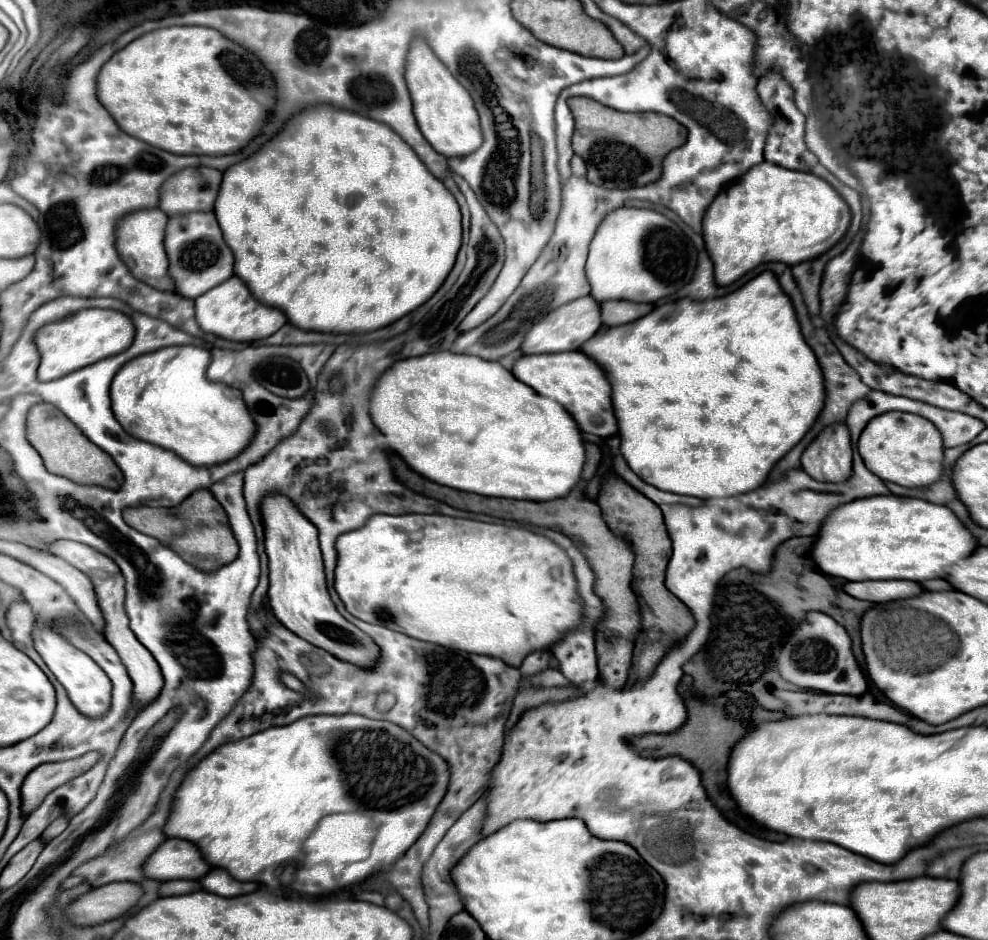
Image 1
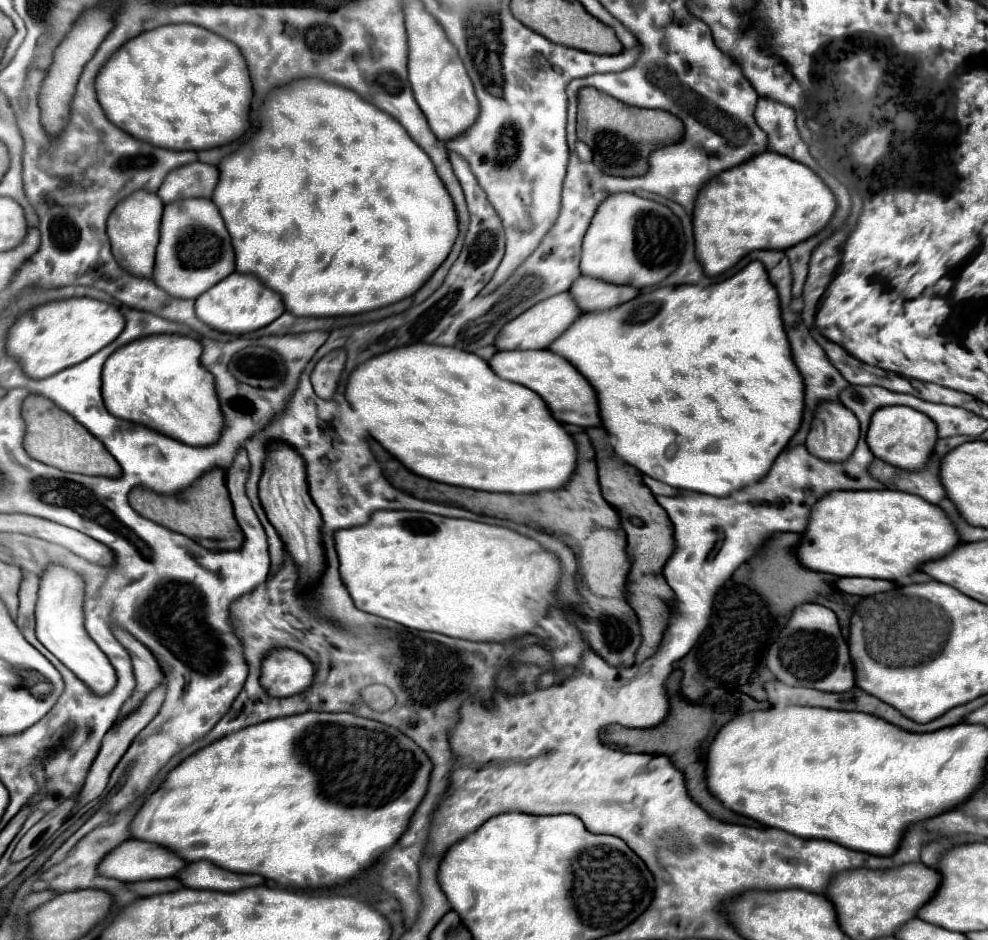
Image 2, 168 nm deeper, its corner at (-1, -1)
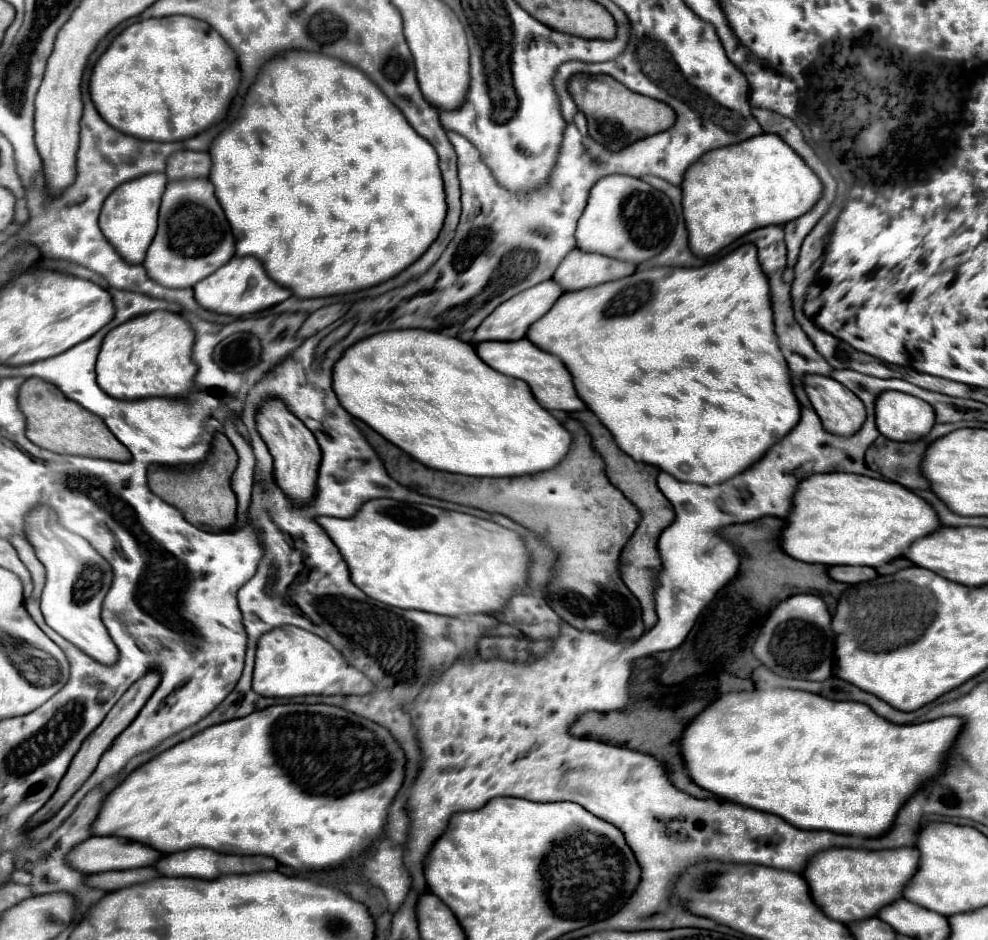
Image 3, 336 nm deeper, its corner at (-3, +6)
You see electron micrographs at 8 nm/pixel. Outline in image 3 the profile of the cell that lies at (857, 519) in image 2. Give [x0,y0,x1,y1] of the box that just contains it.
[782,473,942,567]

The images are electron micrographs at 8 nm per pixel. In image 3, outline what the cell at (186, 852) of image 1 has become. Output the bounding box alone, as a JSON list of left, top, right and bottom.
[68,837,162,875]

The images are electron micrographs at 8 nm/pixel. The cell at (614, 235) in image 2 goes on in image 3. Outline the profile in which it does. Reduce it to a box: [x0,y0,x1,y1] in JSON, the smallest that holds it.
[576,175,678,263]

